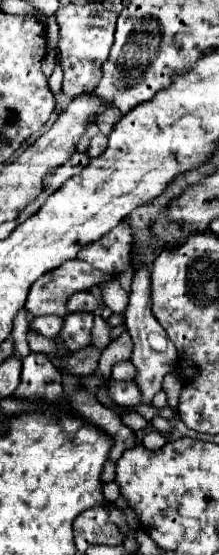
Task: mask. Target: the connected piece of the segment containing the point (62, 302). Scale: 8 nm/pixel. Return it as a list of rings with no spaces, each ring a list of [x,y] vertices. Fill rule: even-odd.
[[[72,259],[60,269],[52,269],[52,273],[44,273],[36,285],[32,285],[28,299],[26,299],[26,309],[32,315],[66,315],[66,299],[76,293],[76,291],[88,291],[102,281],[110,279],[112,275],[98,273],[92,265]]]

